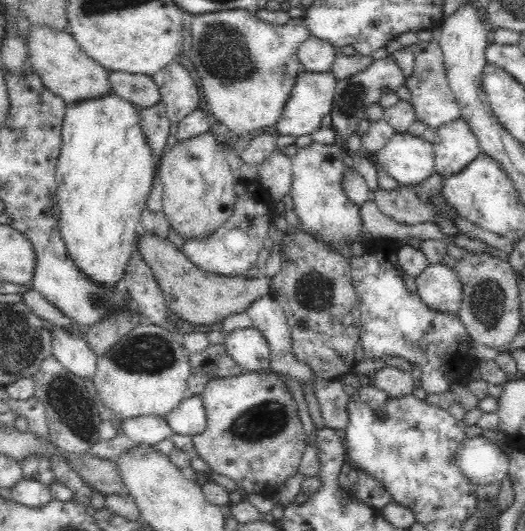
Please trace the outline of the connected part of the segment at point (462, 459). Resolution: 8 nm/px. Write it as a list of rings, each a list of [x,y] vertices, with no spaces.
[[[483,435],[466,438],[456,455],[459,471],[477,488],[500,483],[508,475],[509,460]]]

